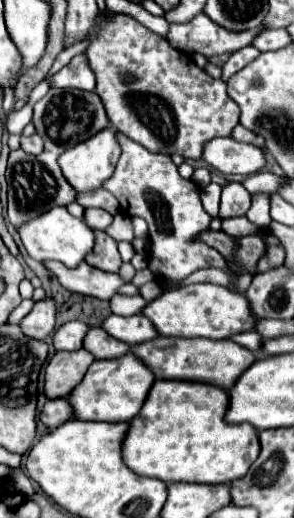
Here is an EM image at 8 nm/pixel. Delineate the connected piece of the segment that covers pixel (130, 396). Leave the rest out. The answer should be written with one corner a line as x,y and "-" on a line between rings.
129,351
119,359
93,361
85,379
69,393
67,401
73,407
73,417
81,421
131,421
139,413
153,381
153,373

